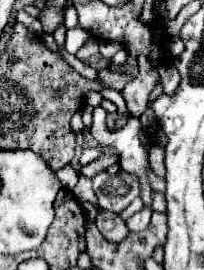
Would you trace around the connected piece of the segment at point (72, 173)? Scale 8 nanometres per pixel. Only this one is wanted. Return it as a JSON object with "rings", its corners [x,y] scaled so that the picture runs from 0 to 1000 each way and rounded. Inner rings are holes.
{"rings":[[[348,607],[275,633],[275,652],[304,678],[304,693],[333,707],[348,707],[373,689],[387,663],[382,637]]]}

